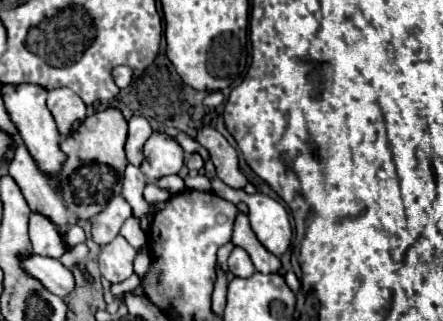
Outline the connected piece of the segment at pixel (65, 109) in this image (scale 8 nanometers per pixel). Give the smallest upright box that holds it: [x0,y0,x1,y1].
[48,87,86,137]

